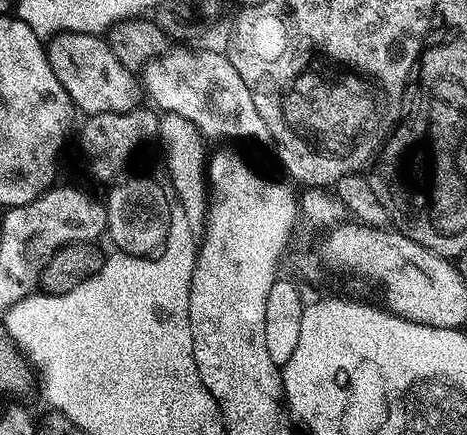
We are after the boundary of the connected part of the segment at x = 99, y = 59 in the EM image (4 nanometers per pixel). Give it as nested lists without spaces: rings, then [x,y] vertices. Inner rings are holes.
[[[59,32],[56,36],[49,37],[46,44],[46,57],[52,66],[52,74],[60,78],[60,86],[68,90],[75,109],[82,114],[95,112],[127,112],[135,107],[134,100],[140,96],[140,88],[134,85],[135,73],[130,72],[120,62],[116,62],[116,54],[112,54],[109,43],[101,35],[88,32]]]

